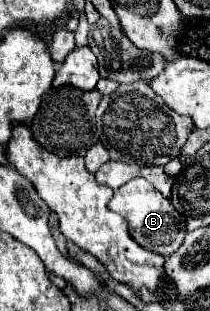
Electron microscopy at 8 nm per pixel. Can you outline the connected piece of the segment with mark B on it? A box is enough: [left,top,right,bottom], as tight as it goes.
[109,178,187,258]

